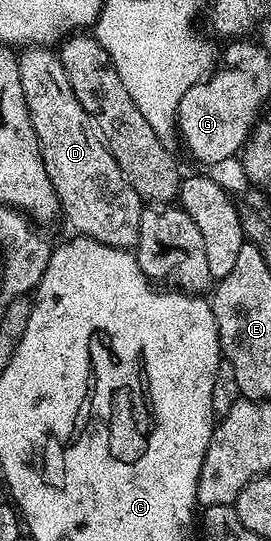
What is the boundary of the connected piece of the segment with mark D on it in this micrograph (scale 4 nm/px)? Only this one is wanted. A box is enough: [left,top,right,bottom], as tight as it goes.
[18,46,144,249]

